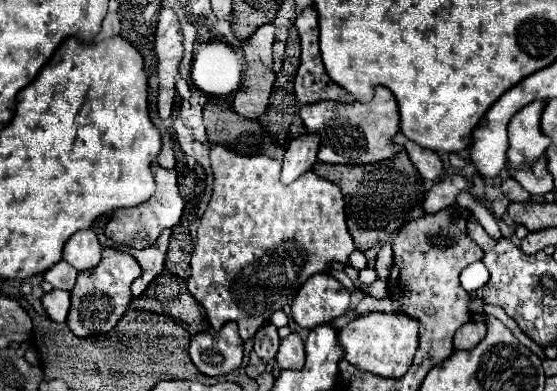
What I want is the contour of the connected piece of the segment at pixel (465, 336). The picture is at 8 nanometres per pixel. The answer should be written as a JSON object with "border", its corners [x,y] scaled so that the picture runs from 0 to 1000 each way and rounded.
{"border":[[[840,821],[826,836],[815,857],[819,893],[847,893],[873,862],[873,826],[869,821]]]}

